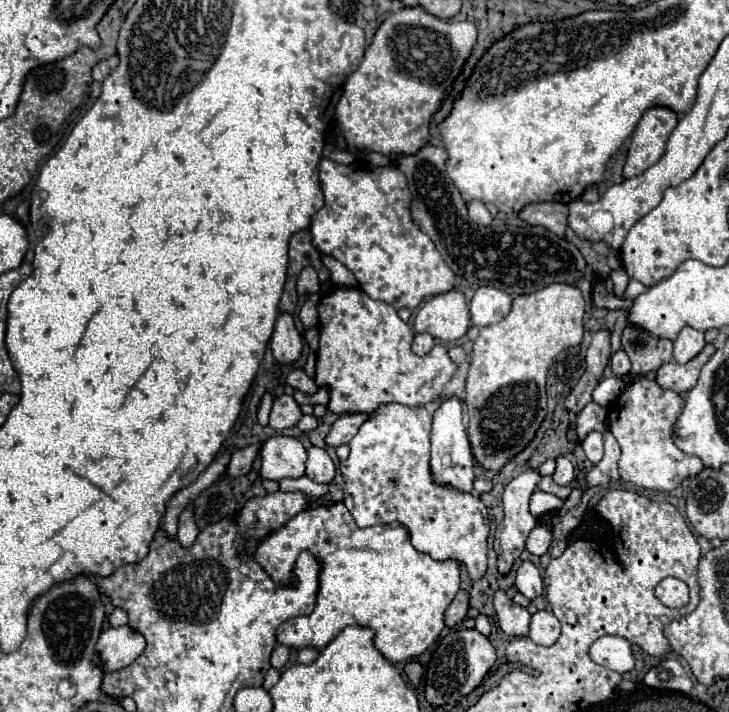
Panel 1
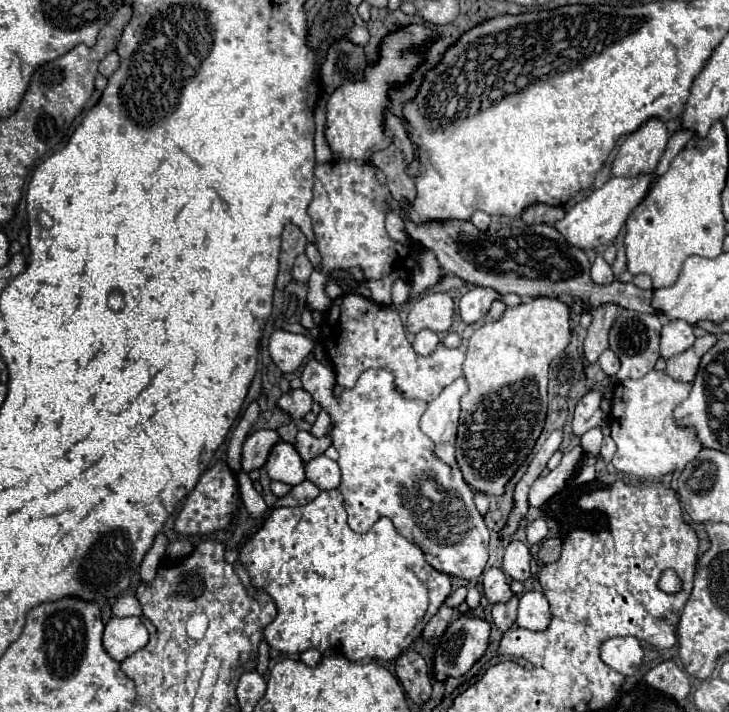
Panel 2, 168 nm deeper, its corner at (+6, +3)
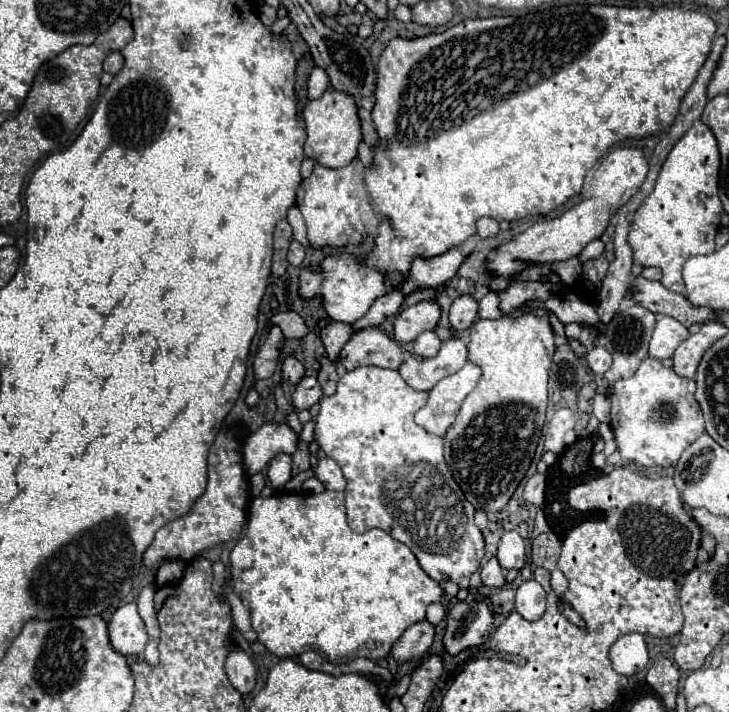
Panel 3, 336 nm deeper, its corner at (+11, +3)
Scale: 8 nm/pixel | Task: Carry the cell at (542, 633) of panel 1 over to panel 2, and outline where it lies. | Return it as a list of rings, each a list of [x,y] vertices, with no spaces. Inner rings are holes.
[[[526,591],[520,597],[520,607],[518,607],[518,619],[516,625],[524,629],[534,629],[534,631],[544,631],[550,625],[550,607],[548,599],[540,591]]]

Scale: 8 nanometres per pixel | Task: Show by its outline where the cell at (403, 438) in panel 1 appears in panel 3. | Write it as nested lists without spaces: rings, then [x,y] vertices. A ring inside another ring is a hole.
[[[357,367],[339,379],[335,395],[321,399],[321,411],[315,419],[315,441],[333,461],[337,461],[343,471],[347,481],[343,491],[347,523],[355,533],[365,533],[373,527],[379,527],[393,539],[405,543],[431,579],[439,583],[461,583],[463,577],[469,579],[479,569],[485,555],[485,539],[479,527],[473,523],[473,505],[465,499],[443,459],[443,439],[427,433],[413,421],[413,415],[425,405],[425,401],[427,393],[411,389],[397,371],[381,367]]]

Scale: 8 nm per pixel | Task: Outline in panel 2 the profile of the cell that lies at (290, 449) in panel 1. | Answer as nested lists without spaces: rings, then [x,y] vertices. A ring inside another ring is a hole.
[[[280,441],[278,445],[272,447],[270,457],[266,461],[266,469],[270,479],[282,481],[288,485],[298,485],[306,479],[304,463],[298,451],[294,449],[292,443],[286,443],[286,441]]]

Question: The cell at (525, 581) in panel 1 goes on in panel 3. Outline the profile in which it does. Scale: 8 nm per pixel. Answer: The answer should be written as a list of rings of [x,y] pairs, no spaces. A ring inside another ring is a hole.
[[[509,531],[501,537],[497,559],[503,569],[519,571],[525,565],[525,541],[517,531]]]

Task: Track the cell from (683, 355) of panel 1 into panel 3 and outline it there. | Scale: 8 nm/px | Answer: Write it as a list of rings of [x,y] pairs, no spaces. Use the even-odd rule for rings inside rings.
[[[661,317],[651,337],[649,355],[655,359],[671,357],[673,351],[679,347],[679,343],[683,343],[687,337],[689,337],[689,331],[685,325],[681,325],[673,317]]]

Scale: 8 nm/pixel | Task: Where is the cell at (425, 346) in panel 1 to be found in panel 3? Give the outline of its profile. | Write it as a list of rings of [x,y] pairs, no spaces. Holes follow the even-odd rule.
[[[425,331],[425,333],[421,333],[421,335],[415,339],[415,343],[413,343],[413,349],[415,349],[415,353],[417,353],[419,357],[433,357],[433,355],[439,351],[439,347],[441,347],[441,341],[439,341],[439,337],[435,335],[435,331]]]

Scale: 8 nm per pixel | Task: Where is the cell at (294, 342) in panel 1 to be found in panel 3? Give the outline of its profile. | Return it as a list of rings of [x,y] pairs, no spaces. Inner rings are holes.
[[[293,355],[285,357],[285,361],[283,361],[283,365],[281,365],[281,375],[283,375],[283,379],[285,379],[285,381],[289,381],[289,383],[293,383],[293,385],[297,385],[297,383],[299,383],[299,379],[303,377],[303,373],[305,373],[303,365],[301,365]]]

